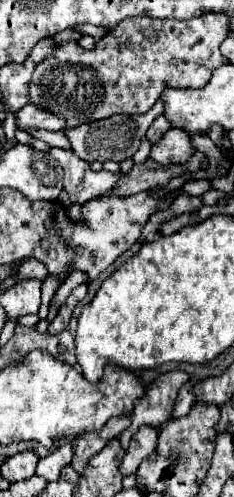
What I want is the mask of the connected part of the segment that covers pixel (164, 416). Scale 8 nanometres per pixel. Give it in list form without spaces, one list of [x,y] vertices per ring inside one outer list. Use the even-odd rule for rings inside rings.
[[[175,370],[175,372],[161,374],[153,384],[147,386],[149,388],[147,394],[135,402],[135,410],[131,414],[133,424],[127,430],[123,430],[123,434],[119,434],[119,442],[123,448],[129,446],[133,434],[141,426],[147,424],[151,428],[161,428],[163,422],[171,420],[177,392],[187,380],[189,380],[189,374]]]

